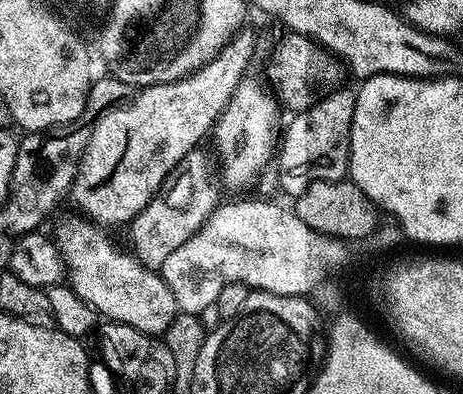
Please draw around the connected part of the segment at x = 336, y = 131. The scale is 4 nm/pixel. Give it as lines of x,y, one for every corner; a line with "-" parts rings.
346,87
336,88
330,95
328,95
325,99
321,99
320,101
316,101
308,107
308,109
296,112
294,114
295,119
292,121
291,126
287,129
287,135
283,141
281,141
281,150
283,147
283,151
279,157
277,157
277,163
279,159
279,185
284,189
285,192
288,193
291,199
296,197
300,197
303,192
310,187
313,183
317,183
318,181
341,181
344,180
348,176
349,166
347,164
347,160
349,159
349,155
351,154
351,128
353,127
353,111
355,110
355,93
352,90
345,89

